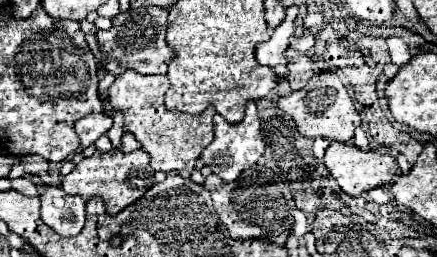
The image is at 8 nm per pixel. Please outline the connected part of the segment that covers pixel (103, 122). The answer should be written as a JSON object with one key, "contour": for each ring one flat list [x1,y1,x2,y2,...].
{"contour":[[103,112,89,114,89,116,81,118,81,120,77,120,75,130,77,130,79,138,81,138,81,148,91,146,99,136,107,134,111,124,113,124,113,118,109,114,103,114]]}

